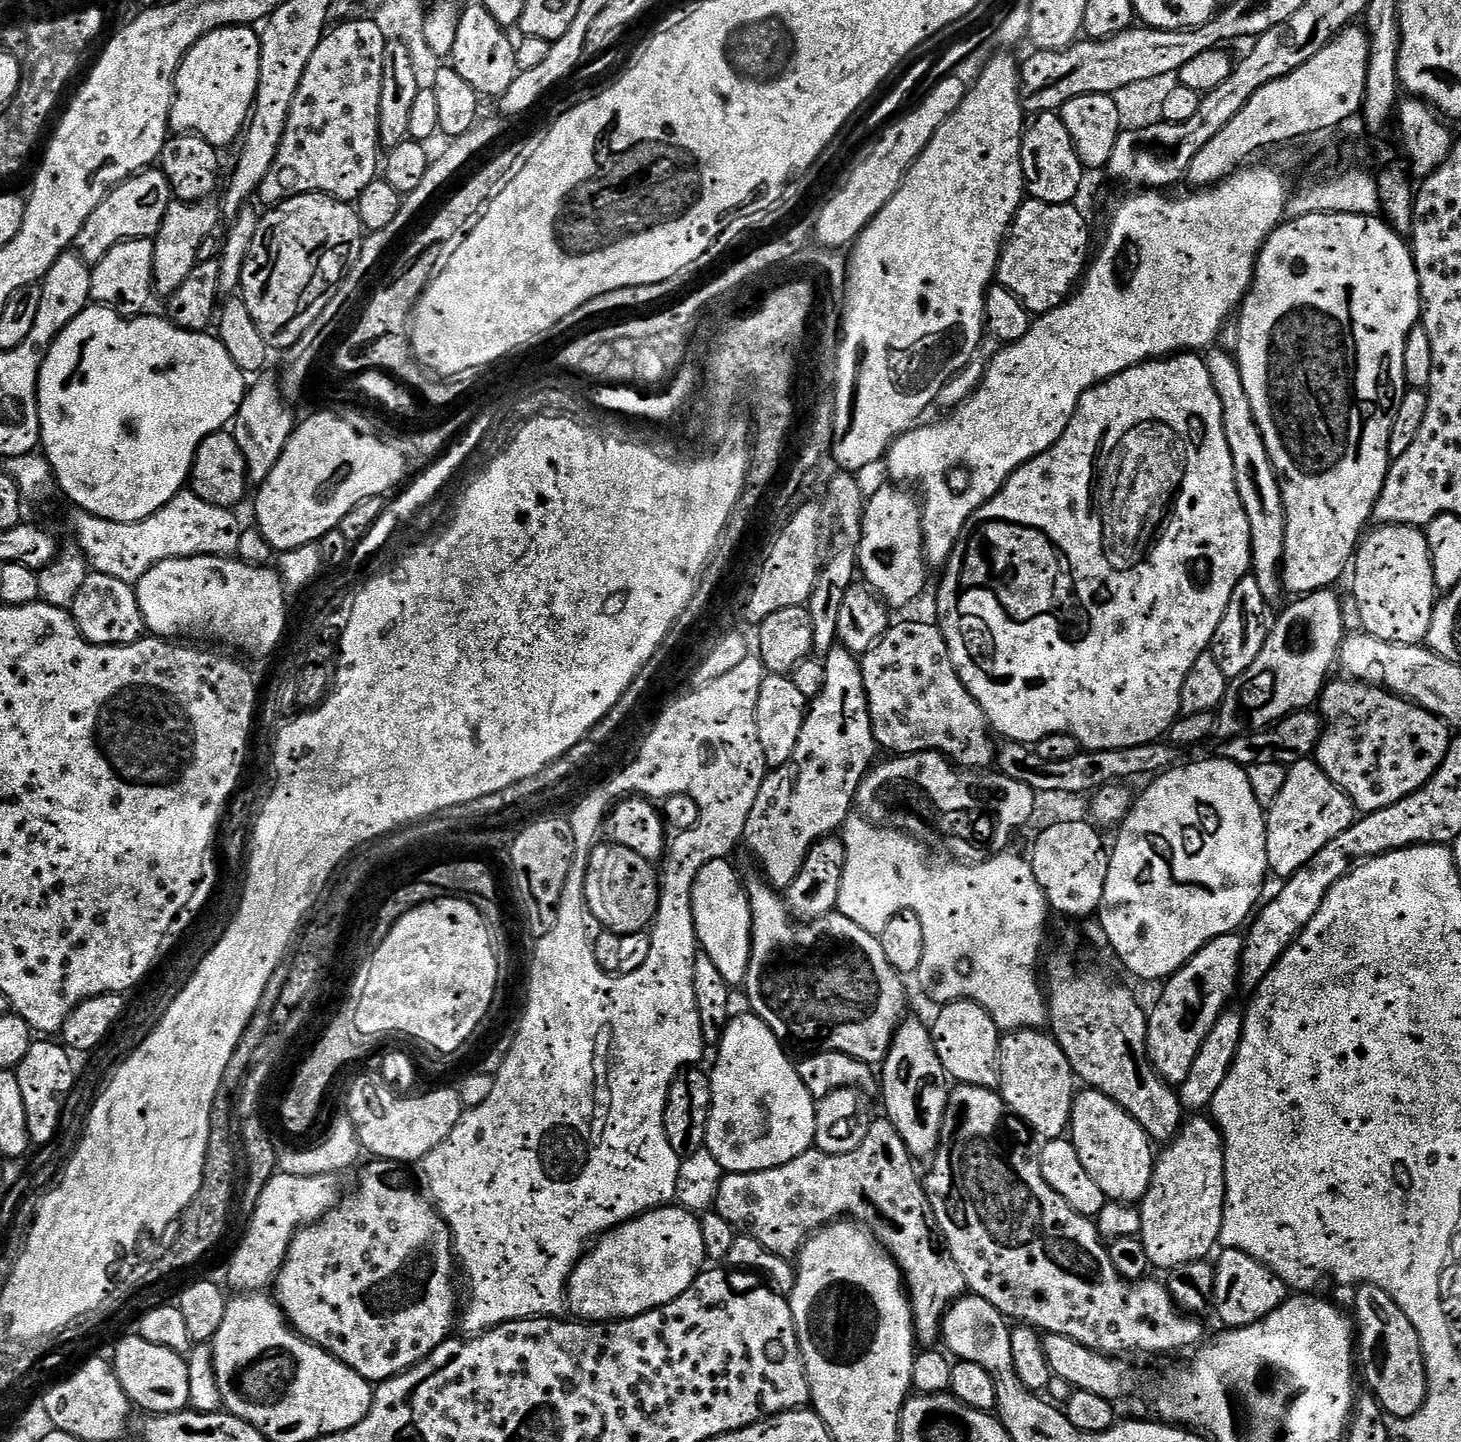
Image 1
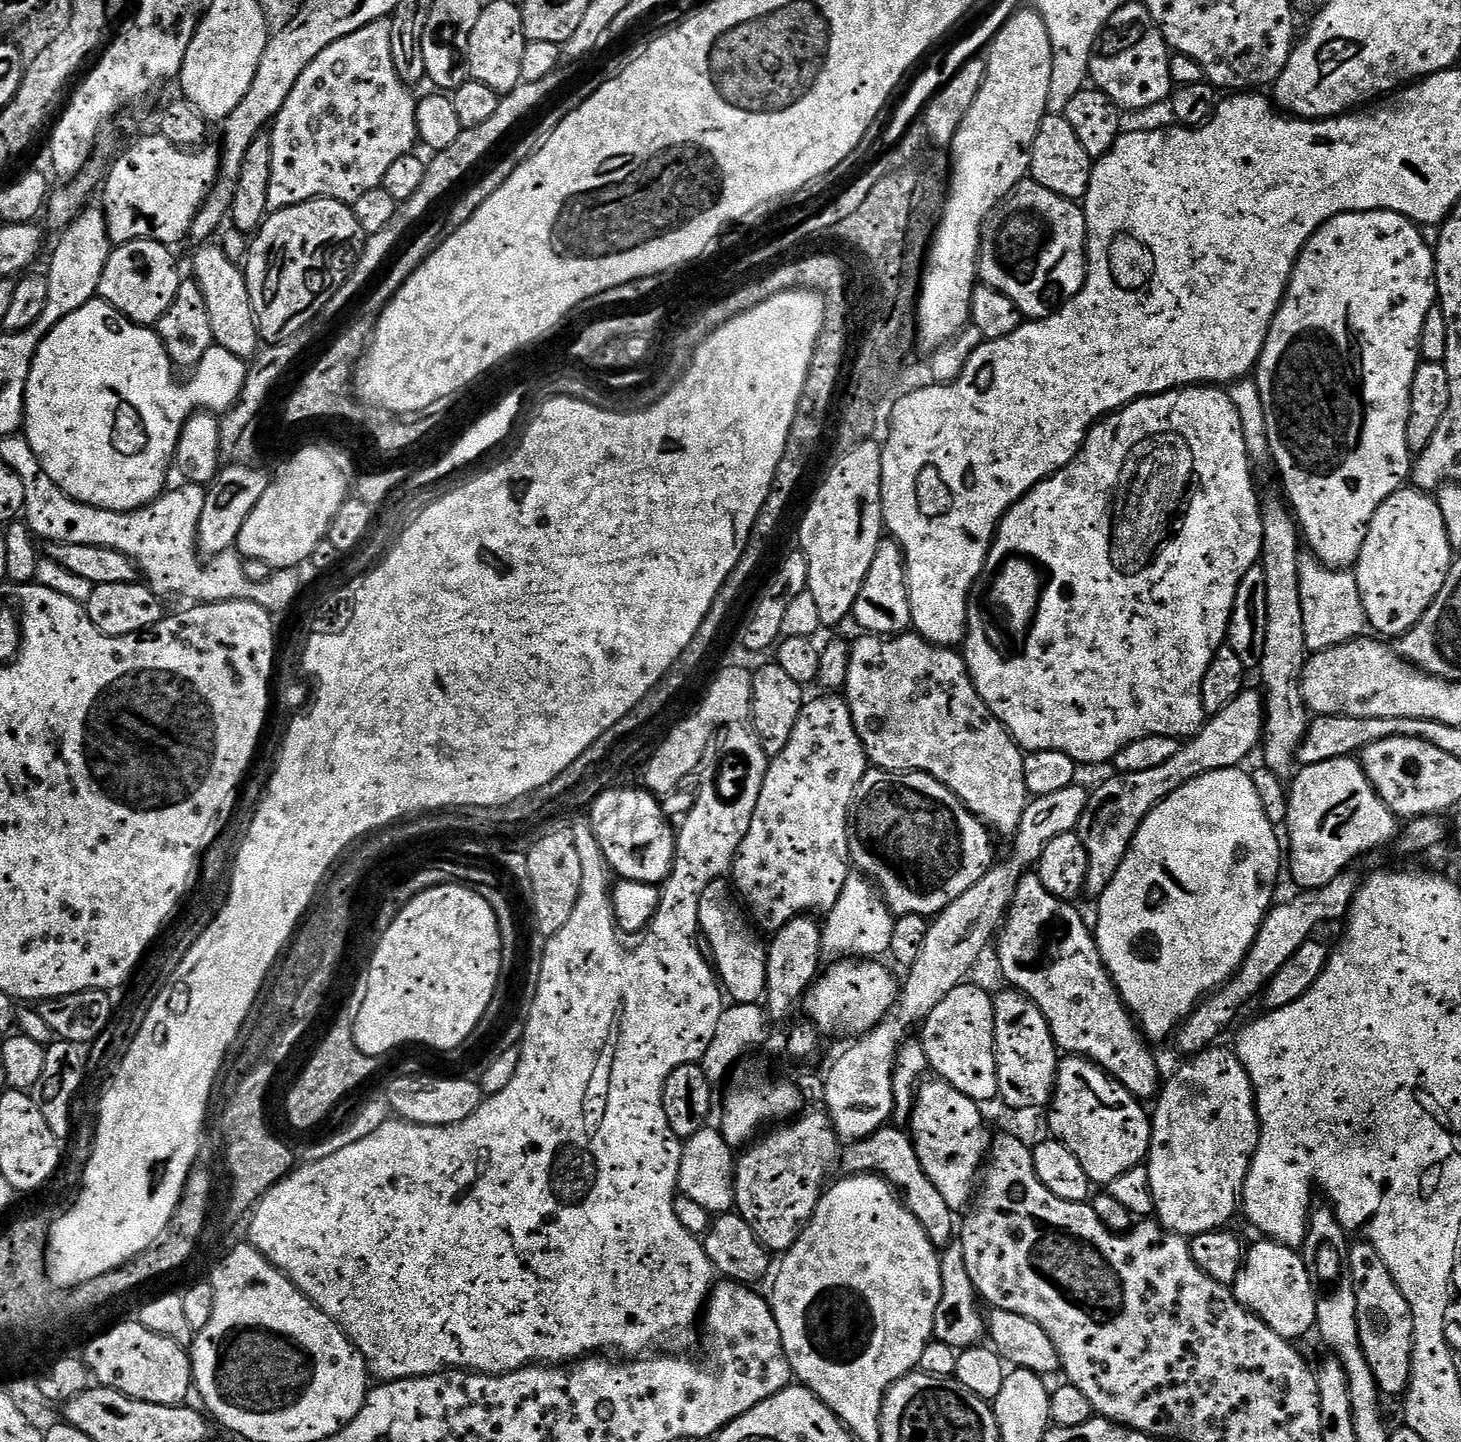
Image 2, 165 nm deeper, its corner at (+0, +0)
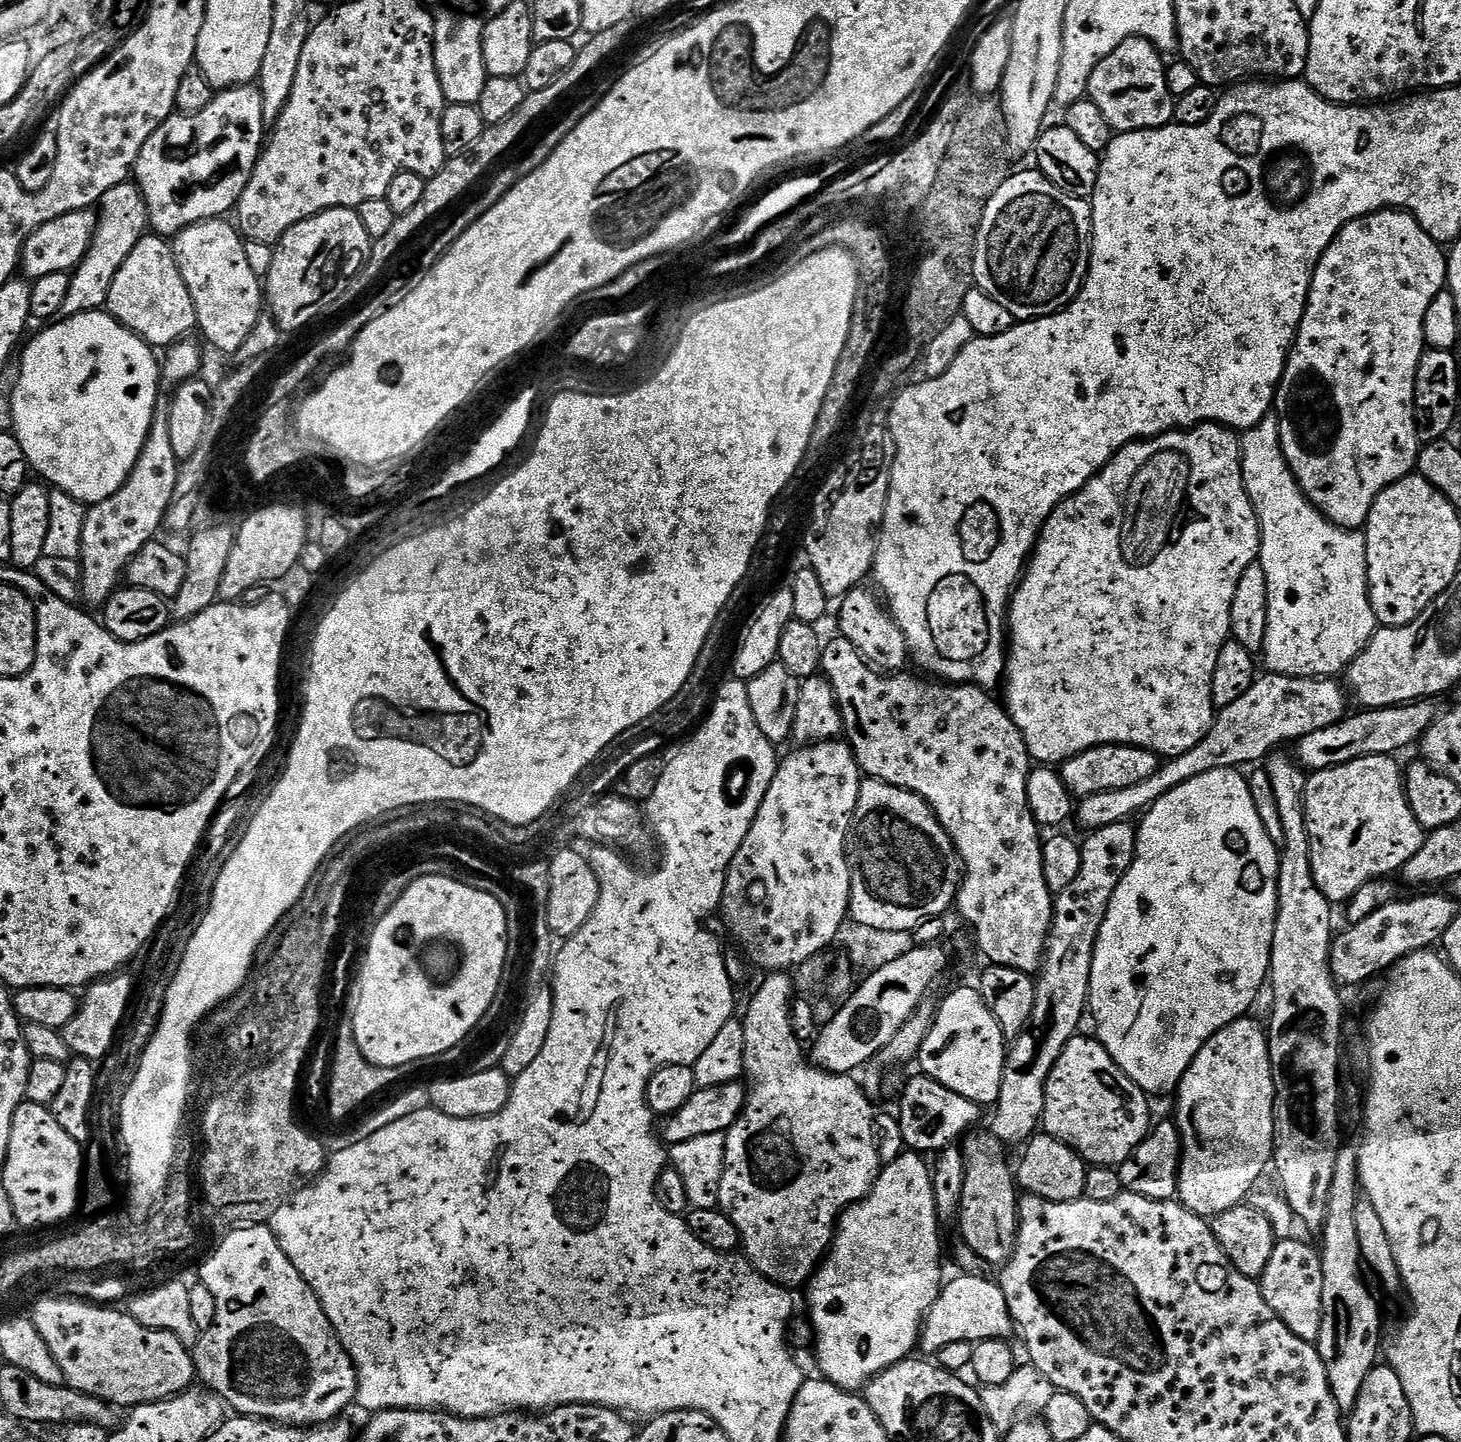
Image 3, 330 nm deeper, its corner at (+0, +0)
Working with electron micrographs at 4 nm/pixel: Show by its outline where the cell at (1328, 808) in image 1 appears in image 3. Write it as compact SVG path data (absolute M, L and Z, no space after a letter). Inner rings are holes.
M1367 756L1366 758L1358 758L1354 762L1346 762L1342 766L1334 766L1309 775L1306 794L1304 795L1304 813L1306 814L1308 841L1312 851L1312 873L1318 890L1322 890L1324 897L1333 906L1340 906L1351 900L1359 888L1366 886L1366 882L1377 878L1388 878L1399 873L1400 869L1406 866L1406 862L1410 862L1410 858L1414 858L1414 854L1418 854L1418 850L1424 845L1426 829L1418 822L1418 818L1414 818L1414 810L1410 806L1408 795L1404 793L1404 773L1401 765L1396 765L1396 762L1391 756Z

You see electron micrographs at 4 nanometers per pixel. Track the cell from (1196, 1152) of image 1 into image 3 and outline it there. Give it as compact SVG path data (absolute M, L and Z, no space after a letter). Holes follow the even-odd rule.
M1241 1018L1230 1022L1222 1030L1218 1030L1218 1034L1211 1036L1202 1046L1202 1050L1198 1050L1198 1054L1194 1058L1194 1062L1190 1062L1190 1066L1186 1070L1186 1074L1180 1080L1180 1086L1174 1093L1176 1099L1176 1108L1180 1111L1181 1125L1188 1124L1188 1128L1180 1128L1180 1173L1178 1174L1178 1182L1176 1183L1176 1196L1179 1203L1185 1208L1189 1208L1194 1214L1211 1218L1222 1214L1231 1208L1237 1208L1239 1204L1245 1203L1248 1195L1260 1183L1260 1175L1264 1172L1264 1167L1268 1168L1273 1163L1273 1152L1275 1150L1275 1118L1274 1118L1274 1102L1275 1102L1275 1084L1271 1072L1270 1050L1268 1049L1268 1033L1265 1025L1259 1024L1253 1018Z

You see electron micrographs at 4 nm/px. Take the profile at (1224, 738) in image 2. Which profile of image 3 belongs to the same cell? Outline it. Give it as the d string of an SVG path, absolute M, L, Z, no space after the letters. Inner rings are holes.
M1127 820L1114 822L1110 826L1102 826L1089 831L1087 835L1088 837L1080 844L1082 866L1078 870L1078 878L1074 878L1074 882L1070 882L1066 890L1055 893L1054 896L1052 925L1042 953L1040 971L1035 977L1034 1010L1022 1034L1011 1041L1006 1048L1002 1090L994 1105L996 1117L993 1118L992 1125L990 1125L992 1135L1004 1146L1023 1145L1037 1135L1041 1127L1044 1119L1046 1082L1050 1078L1050 1070L1054 1070L1054 1062L1062 1058L1062 1050L1066 1050L1066 1042L1070 1042L1081 1031L1080 1023L1086 1020L1086 1013L1089 1011L1090 970L1094 966L1094 950L1098 942L1098 934L1110 910L1110 898L1114 898L1114 890L1118 890L1118 882L1122 882L1126 870L1130 870L1136 857L1136 828Z

